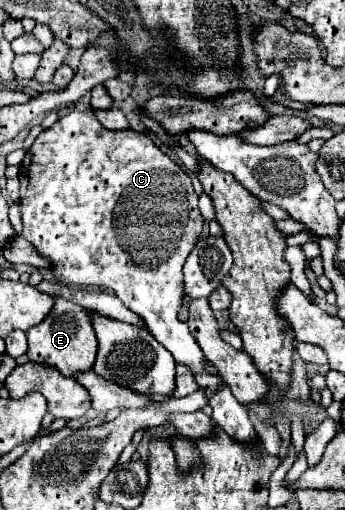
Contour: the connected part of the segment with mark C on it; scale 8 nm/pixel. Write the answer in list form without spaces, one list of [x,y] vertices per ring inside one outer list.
[[[74,109],[62,115],[52,127],[44,129],[28,149],[20,165],[20,207],[24,225],[22,237],[28,239],[40,255],[52,261],[56,281],[114,291],[128,309],[144,319],[154,339],[160,341],[178,363],[186,363],[194,371],[198,385],[208,391],[208,405],[214,409],[214,423],[234,441],[244,443],[250,451],[260,455],[262,445],[246,409],[232,397],[230,389],[222,385],[218,375],[204,371],[202,349],[198,349],[188,323],[178,319],[184,297],[182,267],[204,229],[198,195],[182,167],[160,151],[150,135],[134,129],[110,131],[96,121],[92,109]]]

